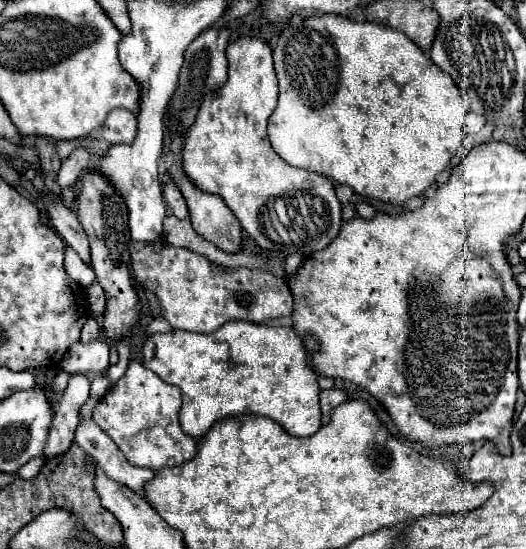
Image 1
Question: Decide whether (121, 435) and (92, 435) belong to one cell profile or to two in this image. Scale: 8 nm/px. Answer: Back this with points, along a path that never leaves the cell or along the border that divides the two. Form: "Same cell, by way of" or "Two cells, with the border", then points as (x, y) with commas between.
Two cells, with the border (92, 419), (115, 442), (117, 448), (127, 459), (127, 462), (136, 467), (150, 468), (155, 471)

